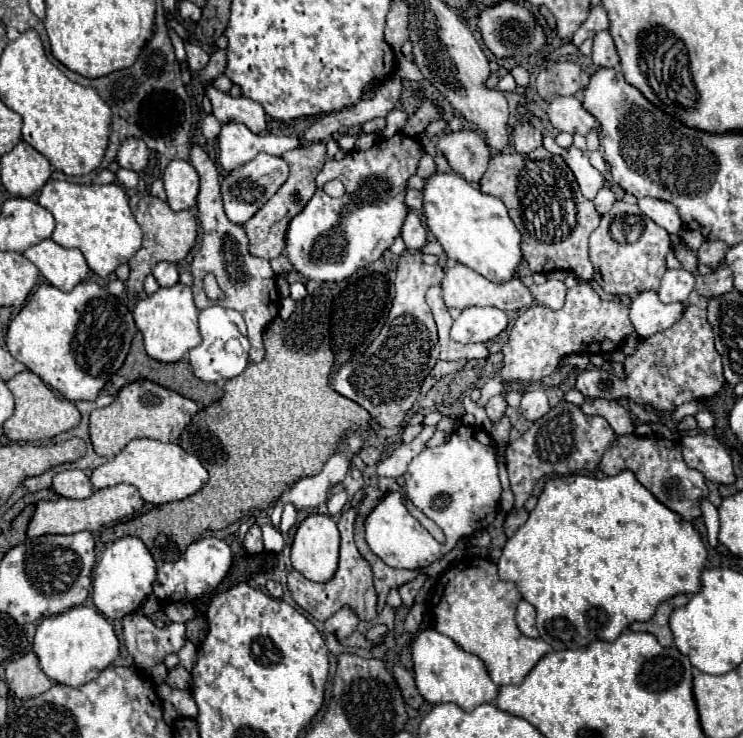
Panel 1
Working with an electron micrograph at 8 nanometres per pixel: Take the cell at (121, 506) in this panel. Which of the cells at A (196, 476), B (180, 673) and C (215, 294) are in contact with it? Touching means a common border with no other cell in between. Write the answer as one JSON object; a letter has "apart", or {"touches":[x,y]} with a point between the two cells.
{"A":{"touches":[127,484]},"B":"apart","C":"apart"}

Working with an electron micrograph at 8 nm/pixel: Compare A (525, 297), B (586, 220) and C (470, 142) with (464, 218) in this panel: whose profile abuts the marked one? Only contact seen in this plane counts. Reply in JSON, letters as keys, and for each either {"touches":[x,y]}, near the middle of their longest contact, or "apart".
{"A":{"touches":[484,276]},"B":{"touches":[508,215]},"C":{"touches":[464,178]}}

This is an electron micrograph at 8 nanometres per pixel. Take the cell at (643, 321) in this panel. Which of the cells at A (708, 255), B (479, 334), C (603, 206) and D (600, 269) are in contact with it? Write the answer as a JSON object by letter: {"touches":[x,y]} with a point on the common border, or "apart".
{"A":"apart","B":"apart","C":"apart","D":{"touches":[641,292]}}

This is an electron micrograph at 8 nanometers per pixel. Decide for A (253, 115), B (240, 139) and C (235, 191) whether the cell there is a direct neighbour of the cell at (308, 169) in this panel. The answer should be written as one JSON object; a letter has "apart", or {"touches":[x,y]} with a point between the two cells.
{"A":"apart","B":{"touches":[294,148]},"C":{"touches":[274,194]}}

